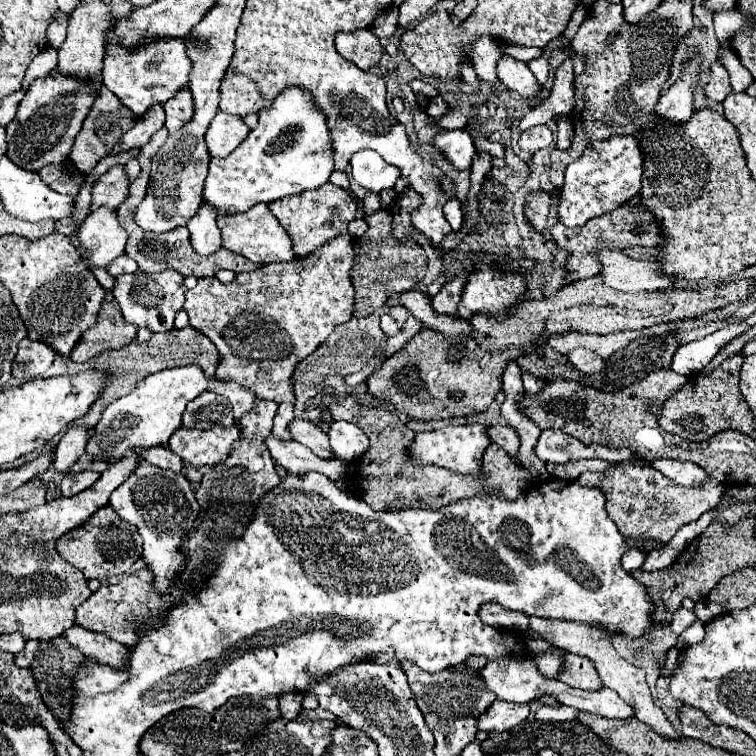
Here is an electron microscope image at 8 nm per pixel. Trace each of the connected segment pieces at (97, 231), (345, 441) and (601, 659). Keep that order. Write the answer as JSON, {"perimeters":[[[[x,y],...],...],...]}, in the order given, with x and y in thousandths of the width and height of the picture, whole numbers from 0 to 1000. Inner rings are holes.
{"perimeters":[[[[140,274],[119,282],[102,311],[111,335],[108,343],[116,348],[119,358],[146,351],[164,335],[164,324],[169,319],[169,311],[159,300],[153,282]]],[[[431,546],[429,549],[429,560],[423,560],[421,565],[426,570],[434,570],[437,578],[437,589],[442,594],[442,599],[447,602],[447,607],[458,607],[458,610],[471,610],[476,607],[487,594],[489,594],[489,581],[468,562],[460,557],[442,557],[439,565],[439,552]]],[[[701,816],[701,835],[712,837],[720,848],[725,848],[725,851],[730,851],[730,853],[751,861],[751,864],[765,864],[765,866],[778,869],[788,880],[799,909],[812,911],[828,930],[833,930],[841,938],[841,948],[847,954],[852,954],[854,959],[860,959],[865,967],[870,967],[878,975],[886,975],[886,978],[899,975],[889,964],[884,951],[878,948],[876,938],[865,933],[857,903],[854,903],[854,888],[847,885],[847,882],[833,880],[831,874],[825,874],[815,864],[815,858],[810,856],[807,840],[802,840],[802,835],[796,835],[791,829],[783,829],[783,827],[775,827],[775,824],[762,824],[762,821],[749,821],[749,819],[704,819],[704,816]]]]}

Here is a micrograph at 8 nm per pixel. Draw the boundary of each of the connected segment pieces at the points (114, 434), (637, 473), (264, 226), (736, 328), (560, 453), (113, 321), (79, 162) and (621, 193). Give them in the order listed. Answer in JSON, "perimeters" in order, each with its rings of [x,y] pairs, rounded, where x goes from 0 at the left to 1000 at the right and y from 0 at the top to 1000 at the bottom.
{"perimeters":[[[[257,483],[209,491],[198,499],[193,499],[188,507],[183,507],[183,512],[172,522],[153,528],[151,533],[146,533],[138,541],[135,554],[124,565],[124,570],[119,575],[119,583],[114,589],[114,602],[122,610],[122,620],[138,623],[138,615],[146,607],[151,607],[151,604],[161,607],[161,604],[177,599],[177,594],[220,589],[225,575],[238,565],[241,546],[243,546],[246,536],[270,517],[283,517],[283,520],[299,522],[304,536],[307,536],[307,546],[310,546],[312,560],[317,560],[317,554],[333,538],[339,538],[339,530],[341,530],[336,520],[325,517],[323,512],[317,512],[312,507],[272,501],[267,488],[257,485]]],[[[817,615],[804,620],[802,626],[770,626],[765,631],[770,642],[791,644],[802,655],[802,676],[804,684],[815,692],[817,702],[828,710],[865,710],[870,716],[886,716],[894,702],[921,689],[934,676],[944,673],[958,655],[958,642],[944,636],[942,631],[934,636],[929,647],[899,644],[889,634],[878,631],[862,618],[836,618],[836,615]]],[[[341,269],[331,274],[325,282],[304,282],[304,284],[291,284],[288,287],[288,300],[294,306],[294,327],[323,337],[325,343],[354,351],[354,348],[373,348],[373,345],[386,345],[386,319],[373,303],[373,298],[362,290],[362,284],[354,276],[354,269]]],[[[981,425],[981,427],[968,427],[931,448],[923,448],[923,451],[915,451],[915,454],[907,454],[907,456],[899,456],[897,464],[892,467],[892,478],[889,478],[889,485],[894,493],[923,493],[929,491],[929,485],[934,485],[944,470],[955,462],[958,454],[966,454],[968,448],[974,448],[976,443],[984,440],[984,433],[995,433],[997,425]]],[[[722,567],[717,570],[706,599],[712,607],[722,612],[751,612],[751,610],[767,610],[767,607],[799,607],[799,610],[828,610],[839,607],[836,597],[812,597],[796,589],[772,589],[757,575],[749,575],[743,570]]],[[[138,398],[130,414],[130,427],[108,443],[103,459],[93,467],[93,475],[111,480],[135,464],[167,459],[180,446],[180,435],[164,427],[161,409],[153,398]]],[[[135,115],[135,118],[132,118],[132,128],[130,128],[127,136],[122,139],[122,144],[119,144],[119,149],[116,149],[111,165],[108,165],[108,173],[106,173],[106,176],[101,179],[101,184],[98,184],[98,194],[95,194],[95,202],[93,202],[95,216],[98,216],[111,231],[122,229],[122,224],[127,221],[127,216],[130,216],[135,208],[146,205],[146,200],[151,197],[151,192],[159,189],[161,179],[164,179],[167,173],[172,173],[180,160],[183,160],[183,155],[180,155],[172,144],[167,144],[167,139],[161,139],[161,136],[153,131],[151,123],[146,123],[140,115]]],[[[807,181],[802,187],[786,187],[770,208],[751,218],[749,242],[741,250],[738,284],[749,300],[765,300],[783,287],[802,284],[820,274],[825,266],[847,253],[849,239],[849,210],[841,184],[836,181]]]]}

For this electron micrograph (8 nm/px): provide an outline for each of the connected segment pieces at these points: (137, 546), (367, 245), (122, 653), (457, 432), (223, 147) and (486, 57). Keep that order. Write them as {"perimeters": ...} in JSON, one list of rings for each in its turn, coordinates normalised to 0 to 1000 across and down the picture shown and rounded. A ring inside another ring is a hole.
{"perimeters":[[[[135,671],[108,697],[82,708],[74,716],[74,729],[111,758],[114,766],[140,766],[148,761],[167,758],[177,742],[188,734],[188,713],[175,692],[167,692],[151,681],[148,671]]],[[[503,276],[492,282],[489,287],[481,287],[487,295],[487,306],[468,316],[468,351],[463,356],[463,369],[468,377],[468,414],[479,421],[505,406],[505,401],[526,385],[545,382],[556,374],[556,369],[563,364],[566,340],[561,329],[550,319],[537,319],[526,324],[526,319],[516,311],[516,282],[511,276]]],[[[93,829],[85,843],[93,848],[98,858],[103,858],[116,872],[124,872],[132,880],[143,880],[148,885],[164,888],[167,874],[172,874],[172,858],[167,858],[161,851],[151,851],[146,843],[124,835],[114,835],[111,829]]],[[[638,560],[627,562],[593,562],[579,570],[566,573],[550,573],[550,578],[542,583],[542,604],[548,612],[556,615],[582,615],[587,620],[598,620],[603,626],[632,626],[632,615],[638,610],[638,602],[649,583],[646,581],[646,565]]],[[[288,147],[272,173],[272,192],[280,208],[302,208],[328,179],[328,168],[315,152]]],[[[638,46],[630,57],[627,57],[627,65],[624,65],[624,86],[627,86],[627,94],[632,97],[635,104],[640,104],[651,118],[656,112],[661,112],[661,104],[659,104],[659,97],[656,97],[656,89],[659,89],[659,81],[664,78],[664,65],[661,60]]]]}

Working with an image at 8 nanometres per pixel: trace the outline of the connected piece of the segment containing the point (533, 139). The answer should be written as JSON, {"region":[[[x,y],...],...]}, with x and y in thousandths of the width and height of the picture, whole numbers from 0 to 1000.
{"region":[[[712,165],[712,168],[704,168],[704,171],[693,173],[693,176],[688,179],[685,192],[688,192],[690,200],[704,200],[704,202],[706,202],[706,200],[712,200],[712,197],[725,194],[730,187],[733,187],[730,173],[728,173],[722,165]]]}

